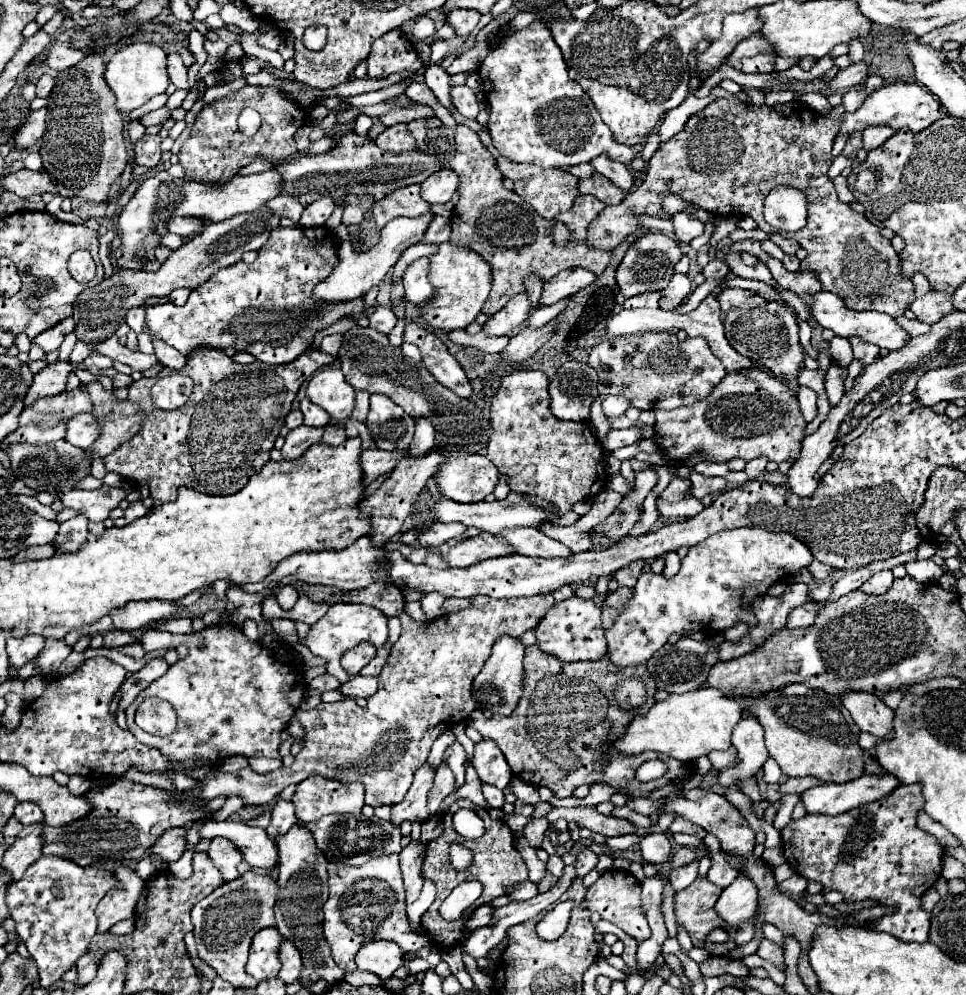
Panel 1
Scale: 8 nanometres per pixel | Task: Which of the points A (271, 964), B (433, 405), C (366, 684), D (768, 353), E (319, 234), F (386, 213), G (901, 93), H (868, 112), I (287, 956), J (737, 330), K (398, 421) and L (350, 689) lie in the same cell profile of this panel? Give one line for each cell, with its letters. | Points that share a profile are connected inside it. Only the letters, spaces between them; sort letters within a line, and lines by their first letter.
A
B
C L
D J
E
F
G H
I
K

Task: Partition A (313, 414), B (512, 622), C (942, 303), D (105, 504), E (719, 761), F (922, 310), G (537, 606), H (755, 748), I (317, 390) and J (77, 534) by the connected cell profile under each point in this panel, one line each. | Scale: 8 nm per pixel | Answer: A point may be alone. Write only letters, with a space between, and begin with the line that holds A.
A
B G
C F
D
E
H
I
J

